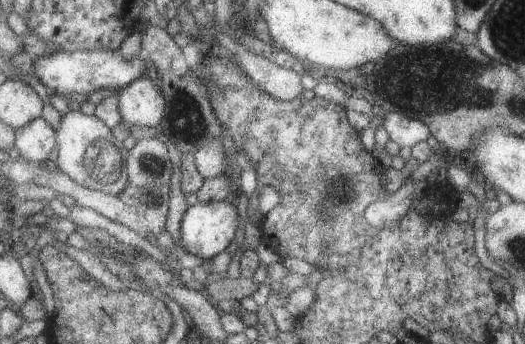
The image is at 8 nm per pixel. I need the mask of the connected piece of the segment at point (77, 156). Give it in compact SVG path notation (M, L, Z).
M69 110L66 114L62 115L56 127L56 132L59 153L56 163L58 170L63 170L81 185L94 190L104 191L110 194L118 194L124 191L125 186L130 182L128 165L126 164L125 158L123 158L123 165L121 165L121 177L115 183L105 183L105 189L103 189L103 183L97 177L93 177L95 173L91 173L89 167L85 165L85 155L89 153L89 147L93 147L93 149L97 149L99 152L104 149L122 149L126 152L124 142L115 138L115 133L111 131L111 128L105 122L102 122L95 114L86 115L79 110Z

